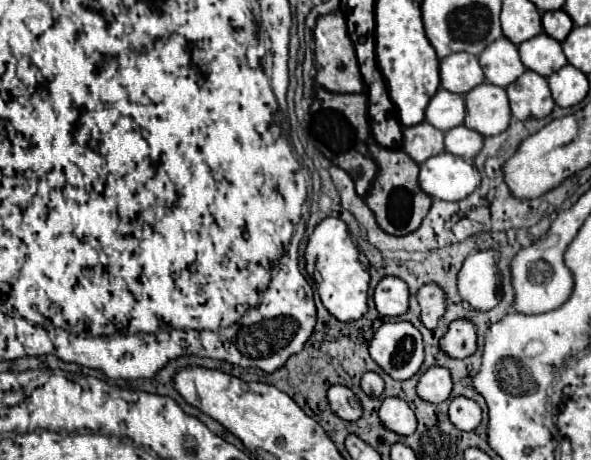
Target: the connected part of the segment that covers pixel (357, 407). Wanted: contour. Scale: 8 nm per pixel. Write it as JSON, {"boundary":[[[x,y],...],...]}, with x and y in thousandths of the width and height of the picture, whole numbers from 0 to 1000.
{"boundary":[[[563,837],[553,854],[557,863],[557,880],[563,889],[563,898],[570,898],[577,911],[584,915],[604,915],[614,898],[614,885],[607,876],[607,867],[601,863],[601,854],[584,841],[584,837]]]}

